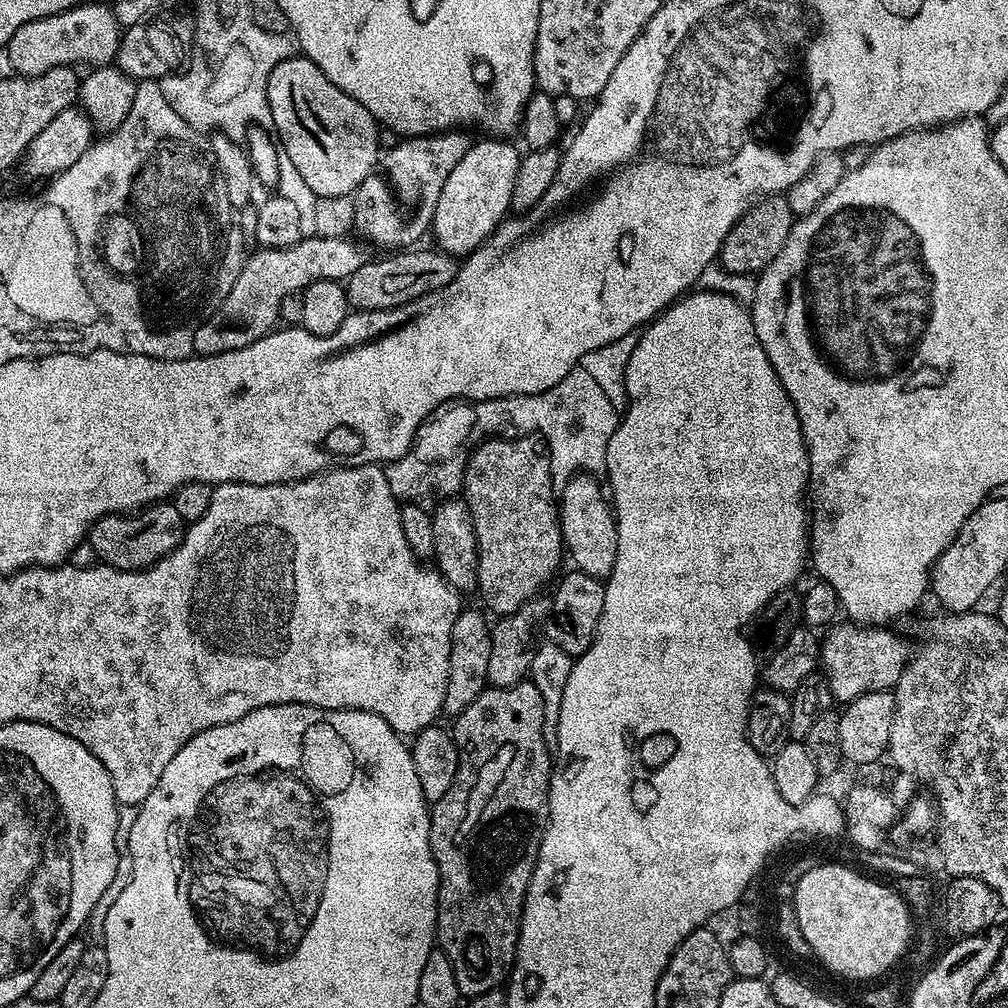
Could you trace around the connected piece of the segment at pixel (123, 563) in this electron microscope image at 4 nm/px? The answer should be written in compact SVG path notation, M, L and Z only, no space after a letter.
M157 502L131 514L101 516L88 529L86 544L92 547L99 563L123 572L138 572L172 553L182 542L185 531L186 522L175 506L170 502Z

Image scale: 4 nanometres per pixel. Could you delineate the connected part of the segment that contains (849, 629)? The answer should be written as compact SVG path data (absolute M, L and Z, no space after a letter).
M837 623L827 633L829 636L823 637L820 645L818 664L822 669L823 679L828 681L833 701L847 702L867 692L895 689L898 678L902 678L902 670L909 662L910 644L908 648L906 641L899 640L894 633L888 632L892 630L884 626L843 623Z

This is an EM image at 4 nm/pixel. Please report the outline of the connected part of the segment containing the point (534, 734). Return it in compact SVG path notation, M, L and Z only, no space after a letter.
M525 678L520 683L510 686L509 688L485 687L484 691L478 694L478 698L474 698L474 702L470 702L470 706L462 709L459 716L455 717L454 735L456 737L456 745L458 746L458 770L454 774L454 782L450 782L450 790L446 790L446 794L442 794L440 800L435 801L430 808L430 842L432 843L432 853L436 859L438 866L438 874L440 875L440 893L436 899L436 938L438 941L439 951L446 953L450 958L450 966L454 966L454 978L458 978L458 990L461 997L471 998L478 994L486 994L490 990L500 988L505 983L506 977L509 975L510 969L516 962L516 943L520 937L520 915L524 909L524 899L526 898L526 890L530 886L530 878L534 874L534 866L538 858L538 850L540 849L540 838L544 835L545 828L548 827L548 791L550 790L550 782L552 781L552 769L554 767L554 756L550 751L550 744L544 741L544 731L546 725L544 722L544 703L542 702L542 694L538 694L538 690L532 685L531 679Z

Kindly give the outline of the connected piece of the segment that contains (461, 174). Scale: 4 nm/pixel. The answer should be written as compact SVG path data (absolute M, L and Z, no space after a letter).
M487 138L488 140L477 139L470 150L450 170L450 178L442 186L442 194L438 194L438 206L432 215L431 235L436 235L436 240L445 253L456 258L467 257L468 253L479 248L489 236L495 232L496 227L509 215L512 207L512 195L514 194L514 177L518 175L518 166L522 155L521 149L514 145L507 144L509 141L504 138Z

